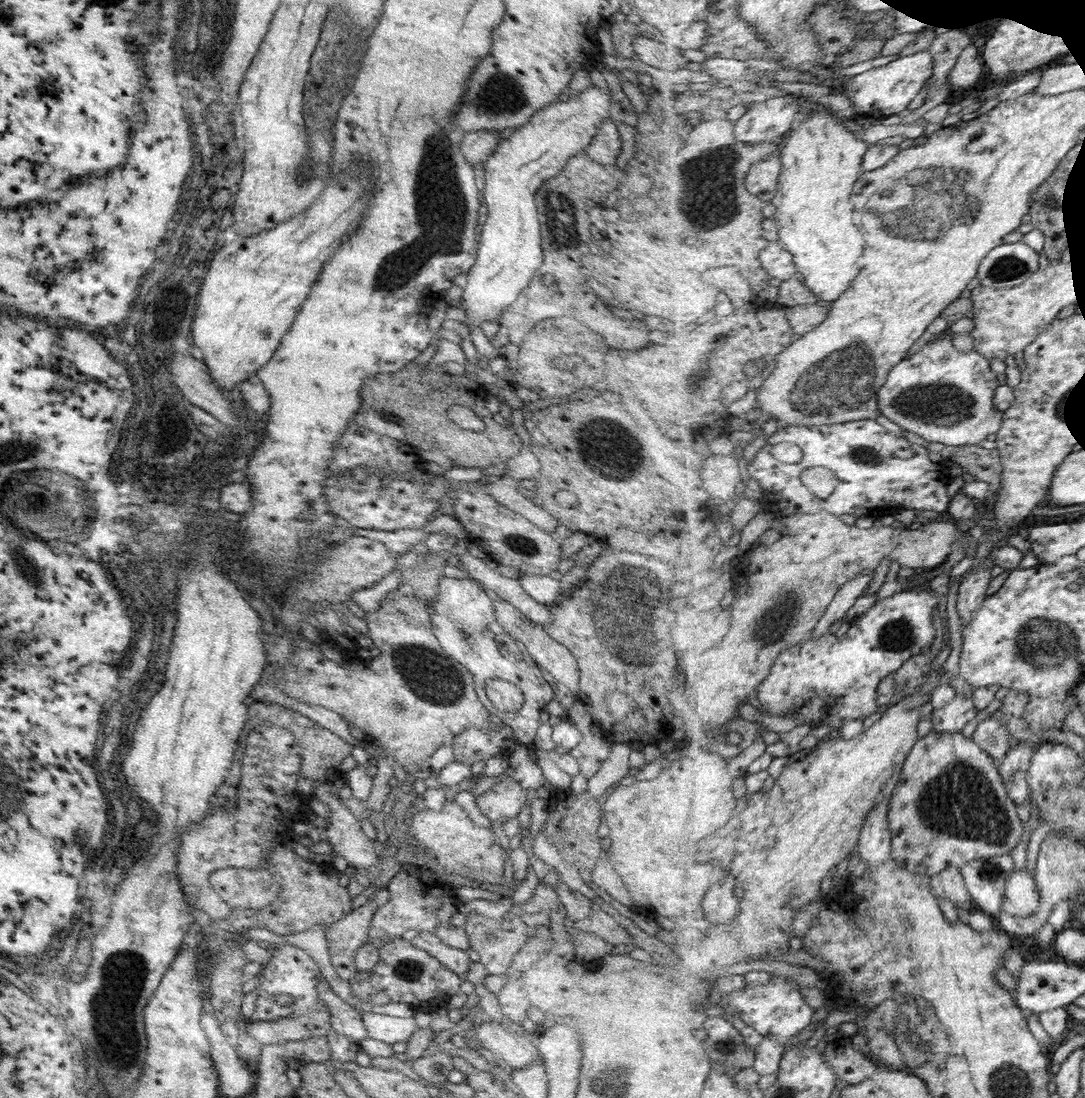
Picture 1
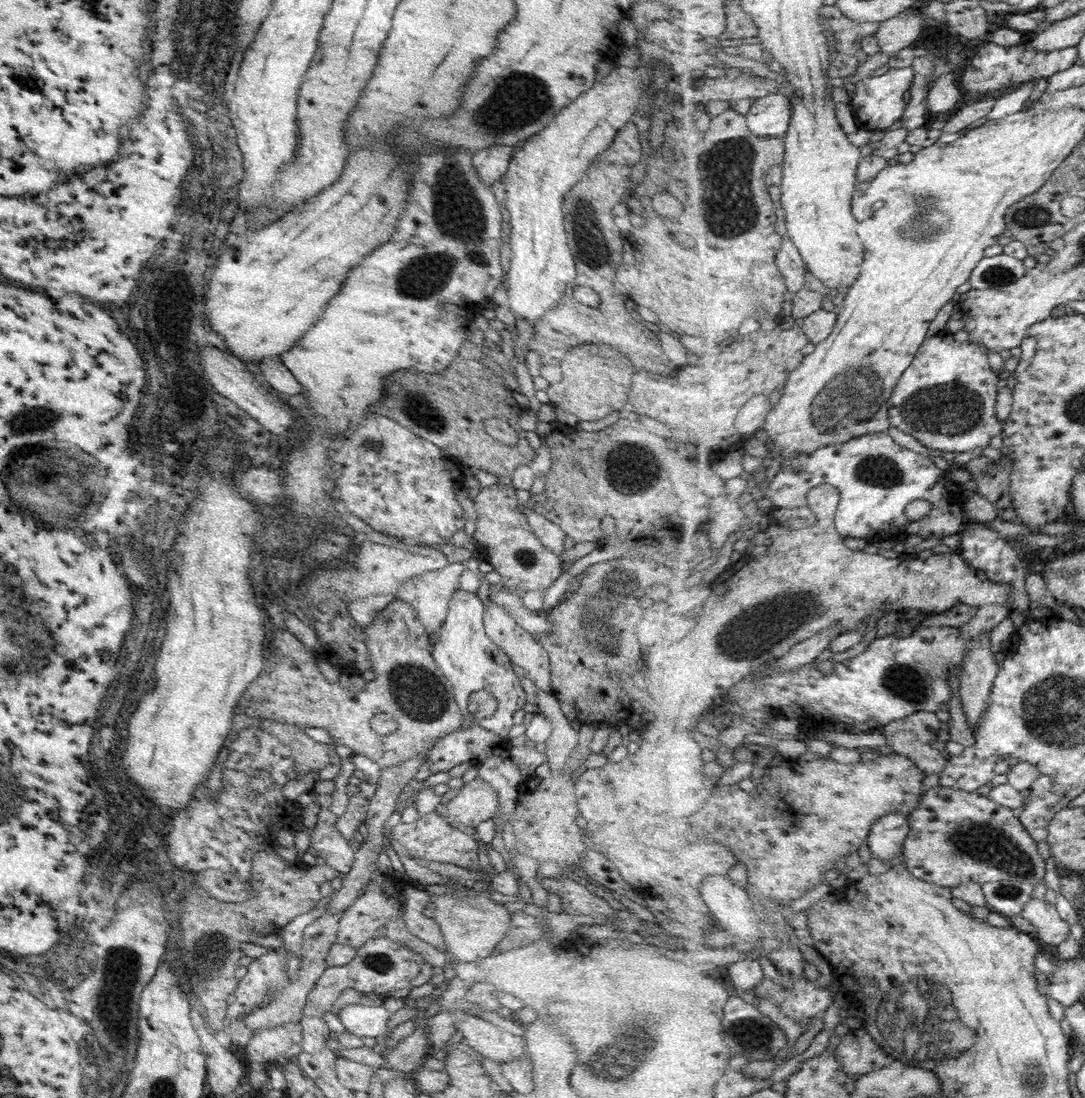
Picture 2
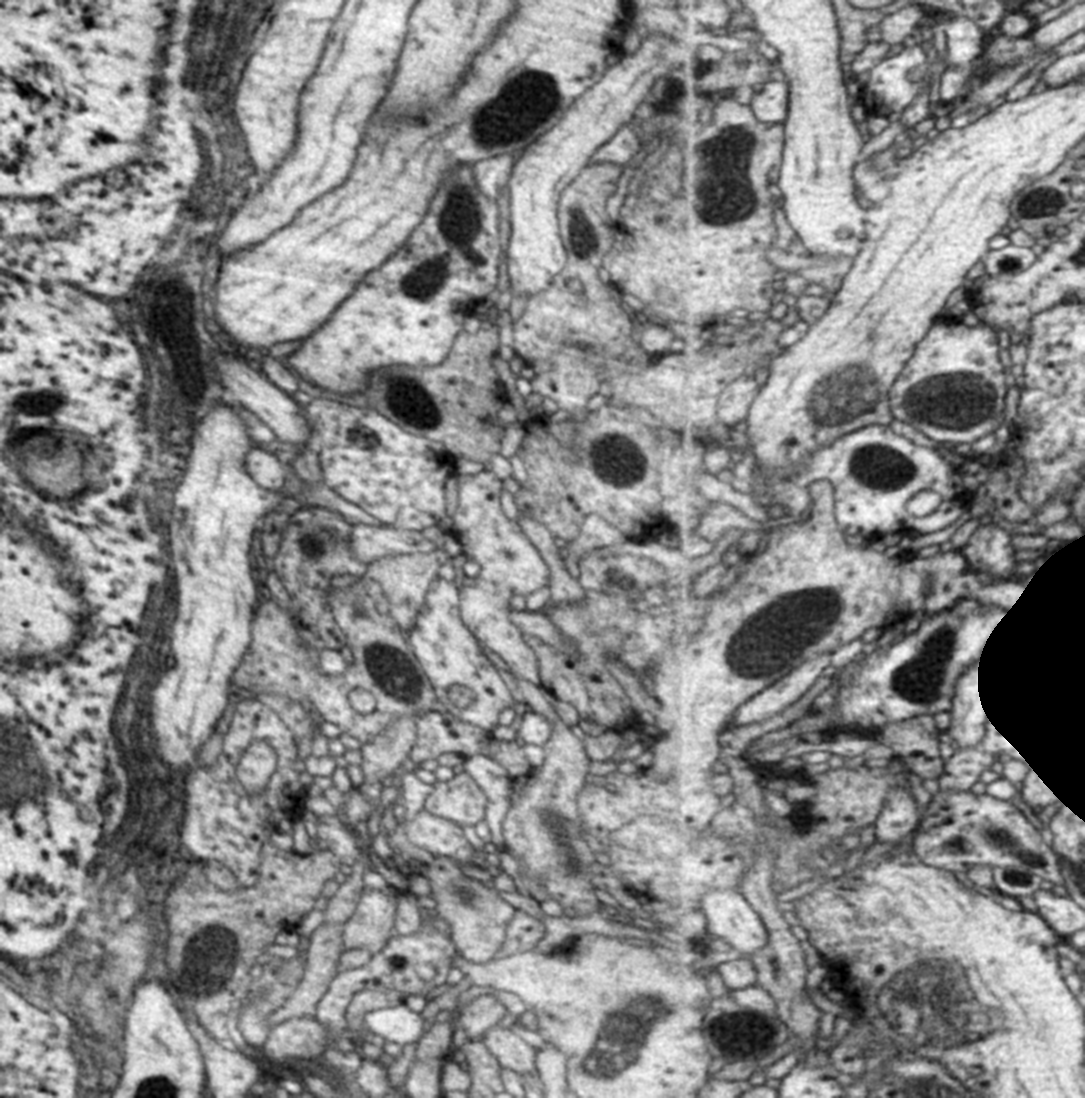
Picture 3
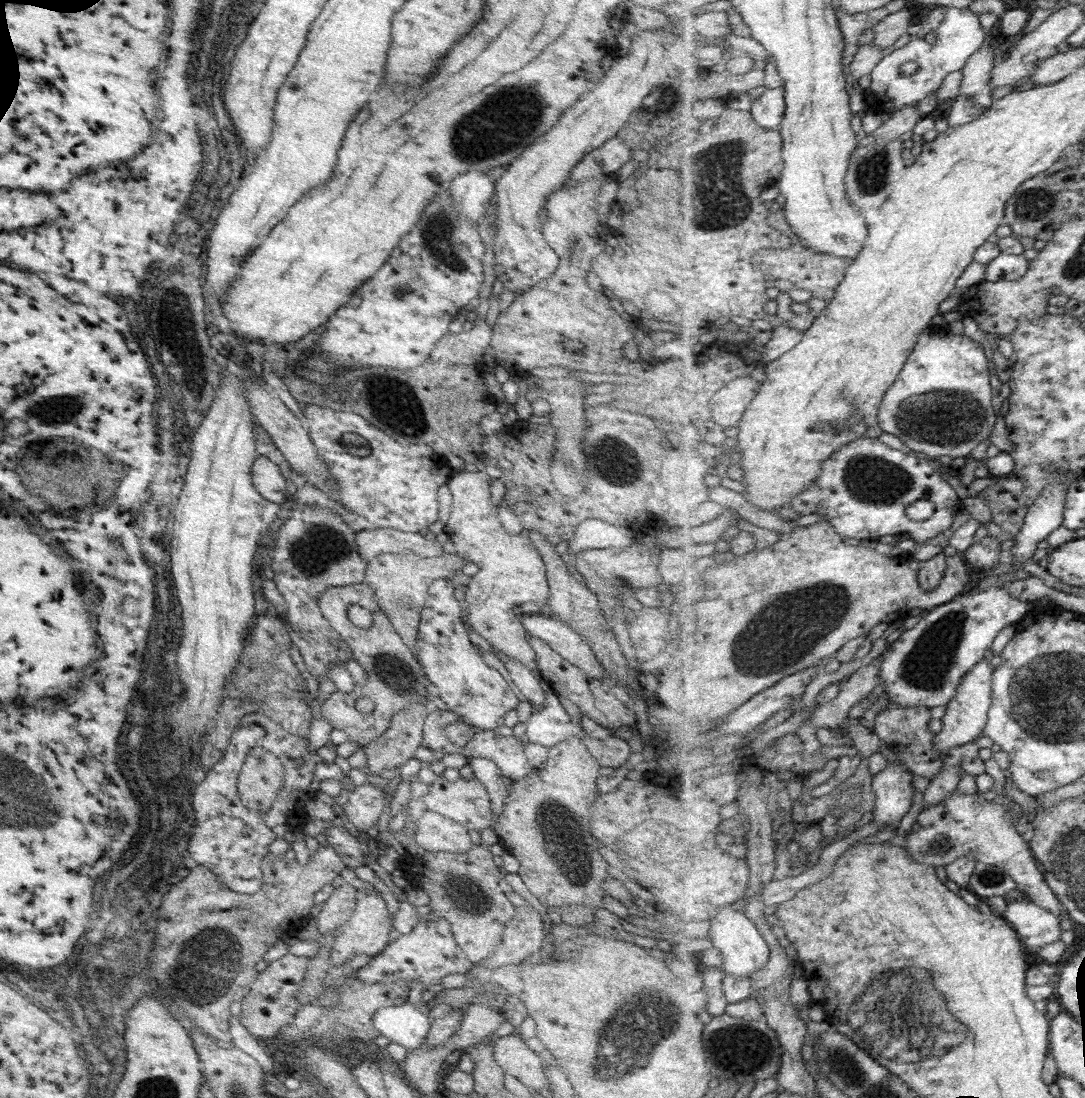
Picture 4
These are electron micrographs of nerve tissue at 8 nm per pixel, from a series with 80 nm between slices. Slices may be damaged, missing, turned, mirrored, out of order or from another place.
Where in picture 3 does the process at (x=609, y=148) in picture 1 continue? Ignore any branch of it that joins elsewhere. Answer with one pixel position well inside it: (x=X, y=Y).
(x=625, y=144)

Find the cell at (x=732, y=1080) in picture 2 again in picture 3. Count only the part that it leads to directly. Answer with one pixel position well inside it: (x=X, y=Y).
(x=719, y=1095)

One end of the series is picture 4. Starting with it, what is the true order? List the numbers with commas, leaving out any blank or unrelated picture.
4, 3, 2, 1

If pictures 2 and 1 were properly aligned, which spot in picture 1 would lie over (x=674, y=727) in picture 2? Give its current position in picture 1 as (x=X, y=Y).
(x=707, y=742)

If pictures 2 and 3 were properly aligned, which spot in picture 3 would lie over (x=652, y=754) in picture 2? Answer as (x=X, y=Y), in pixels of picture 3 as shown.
(x=665, y=767)

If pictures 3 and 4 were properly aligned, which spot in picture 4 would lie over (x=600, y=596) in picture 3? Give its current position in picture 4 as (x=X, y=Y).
(x=603, y=598)

